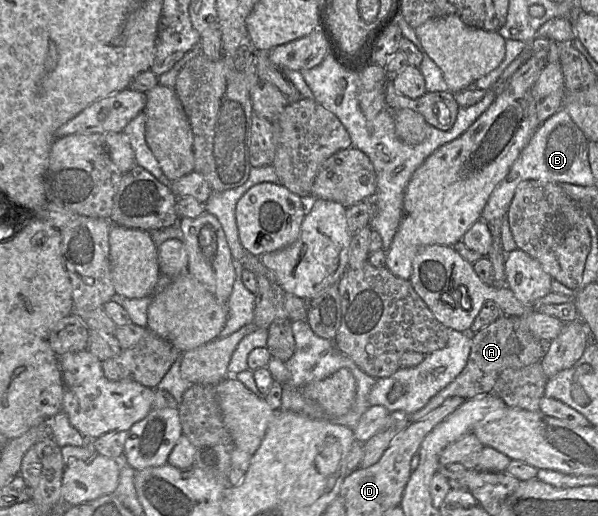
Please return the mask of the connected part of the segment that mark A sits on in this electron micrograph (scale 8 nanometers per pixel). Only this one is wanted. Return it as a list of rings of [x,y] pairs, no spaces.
[[[501,315],[496,321],[475,332],[471,339],[471,351],[463,371],[444,389],[432,397],[420,410],[409,415],[410,422],[421,420],[438,408],[447,398],[459,396],[465,400],[494,394],[498,376],[507,368],[522,368],[540,361],[548,342],[536,339],[526,328],[520,328],[518,317]]]

